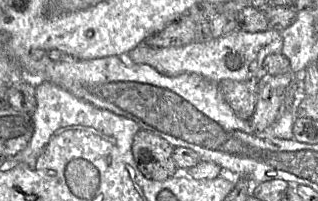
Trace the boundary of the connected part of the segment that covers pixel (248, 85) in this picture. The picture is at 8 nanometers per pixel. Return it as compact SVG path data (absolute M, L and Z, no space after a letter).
M257 80L232 81L218 83L224 100L241 119L250 120L257 100Z

